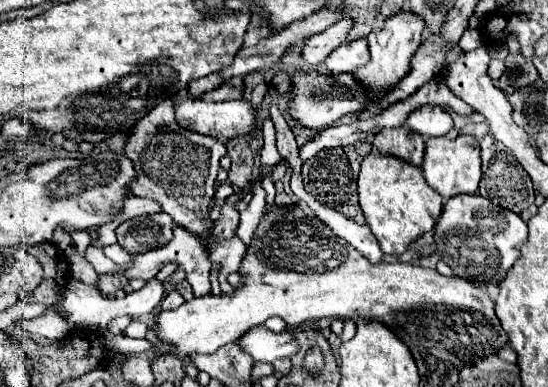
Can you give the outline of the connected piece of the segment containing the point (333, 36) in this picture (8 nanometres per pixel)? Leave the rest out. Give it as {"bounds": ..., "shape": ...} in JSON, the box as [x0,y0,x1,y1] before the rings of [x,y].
{"bounds":[301,18,353,66],"shape":[[[343,18],[335,26],[329,26],[323,34],[315,34],[307,38],[307,42],[301,48],[301,58],[309,62],[311,66],[323,62],[337,46],[341,46],[347,38],[347,32],[351,30],[353,22],[349,18]]]}

